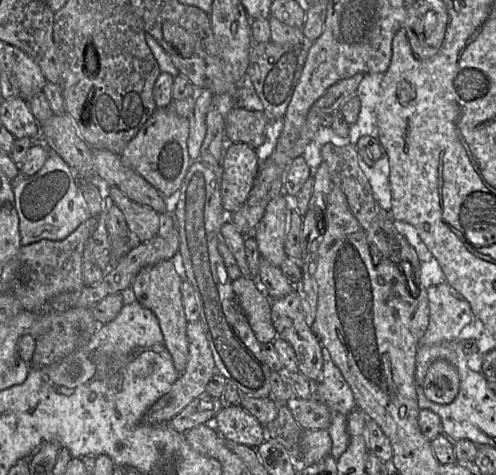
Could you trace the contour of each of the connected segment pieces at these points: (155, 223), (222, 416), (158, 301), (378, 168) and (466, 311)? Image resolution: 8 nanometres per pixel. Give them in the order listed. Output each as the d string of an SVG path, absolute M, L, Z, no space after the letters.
M108 187L107 196L123 212L129 231L141 242L158 235L160 214L147 205L131 200L118 187Z
M225 405L214 418L214 428L226 441L252 448L269 439L265 427L240 405Z
M168 259L141 269L131 284L136 300L142 306L151 310L157 317L164 344L171 354L176 370L180 374L186 368L189 355L186 333L188 321L182 302L181 283L182 279L178 275L174 263L171 259Z
M384 152L382 157L373 166L367 166L360 157L359 163L369 181L377 203L381 209L390 214L392 196L389 182L390 169L387 154Z
M447 282L426 288L429 300L429 327L420 339L419 345L436 345L454 342L461 331L474 318L468 301L451 293Z

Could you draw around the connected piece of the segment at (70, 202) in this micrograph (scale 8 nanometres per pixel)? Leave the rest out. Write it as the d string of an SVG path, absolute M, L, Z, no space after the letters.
M49 150L44 165L34 175L20 174L20 179L14 182L13 190L22 245L43 239L63 240L91 217L88 205L72 173L72 168L54 151Z

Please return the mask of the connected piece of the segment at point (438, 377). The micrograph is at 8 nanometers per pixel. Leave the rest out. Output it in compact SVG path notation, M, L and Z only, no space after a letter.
M446 360L434 361L423 383L425 396L437 404L449 404L457 396L460 377L457 367Z

